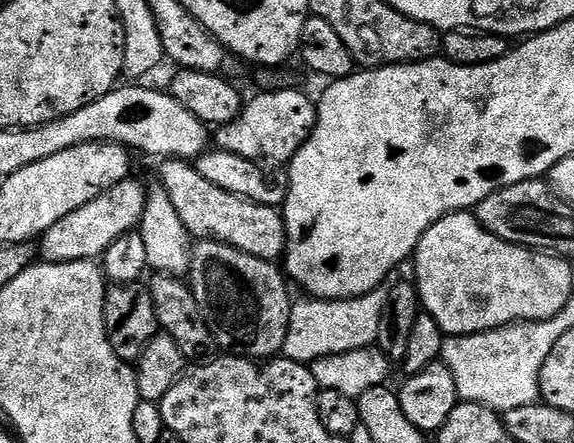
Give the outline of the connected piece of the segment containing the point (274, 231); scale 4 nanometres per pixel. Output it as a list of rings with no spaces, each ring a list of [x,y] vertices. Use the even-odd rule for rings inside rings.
[[[168,159],[161,165],[164,166],[160,169],[159,184],[164,186],[166,195],[170,195],[170,203],[174,203],[178,219],[182,219],[193,238],[221,241],[263,261],[276,263],[283,258],[288,247],[288,236],[284,215],[279,208],[254,203],[230,191],[222,191],[222,187],[214,187],[214,183],[198,175],[195,164],[187,161]]]

